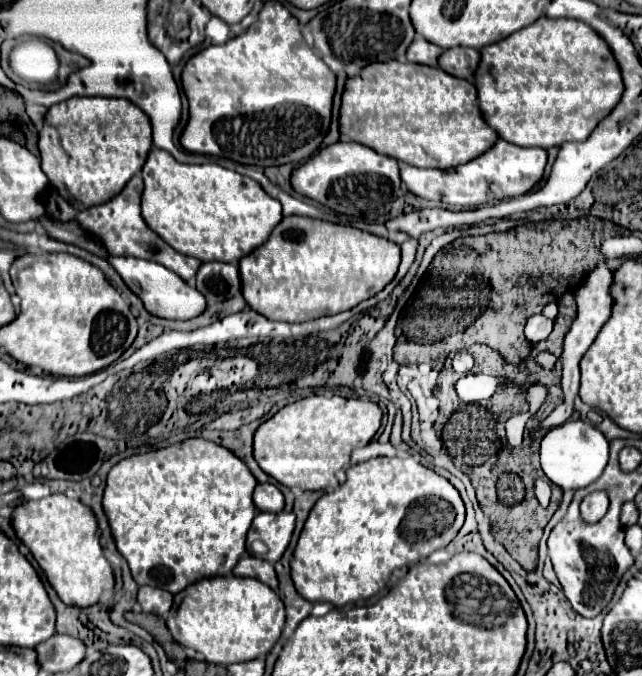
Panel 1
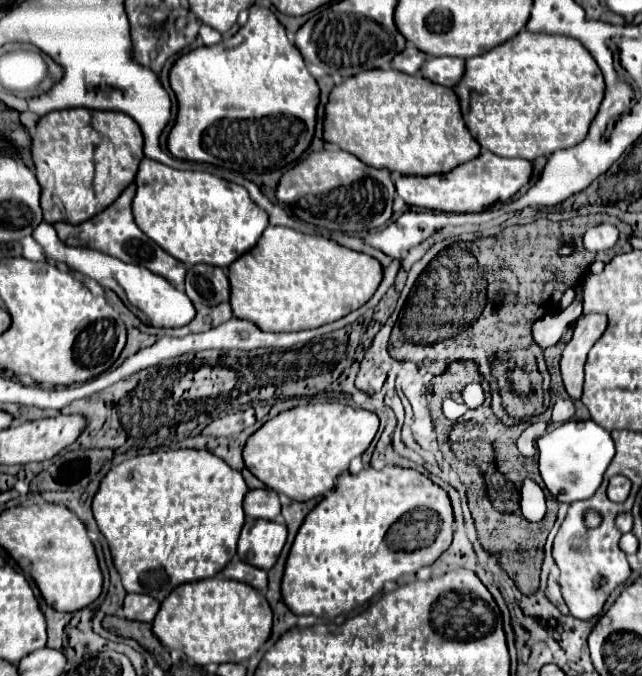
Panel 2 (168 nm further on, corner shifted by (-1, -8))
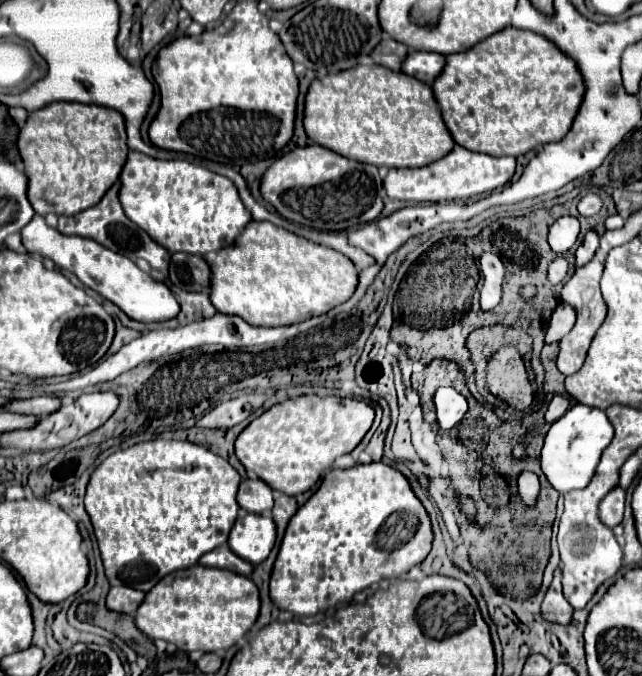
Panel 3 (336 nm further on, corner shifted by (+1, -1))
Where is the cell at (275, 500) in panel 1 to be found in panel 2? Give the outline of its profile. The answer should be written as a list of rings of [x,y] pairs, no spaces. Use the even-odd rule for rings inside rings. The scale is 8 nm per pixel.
[[[263,488],[263,490],[249,490],[243,502],[245,514],[251,518],[265,518],[275,520],[281,512],[281,504],[275,490]]]

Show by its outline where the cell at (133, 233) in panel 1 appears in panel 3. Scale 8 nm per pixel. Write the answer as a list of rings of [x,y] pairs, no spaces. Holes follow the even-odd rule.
[[[115,183],[115,185],[103,195],[103,199],[101,199],[97,205],[93,205],[93,207],[81,211],[81,213],[77,213],[77,215],[61,215],[57,229],[59,229],[61,233],[65,233],[65,235],[89,237],[89,239],[93,239],[93,241],[105,245],[107,249],[113,249],[115,253],[121,253],[121,255],[125,255],[125,257],[141,257],[141,259],[145,259],[155,271],[167,275],[169,257],[171,257],[169,251],[163,249],[161,245],[157,245],[143,229],[137,229],[137,225],[133,225],[133,223],[125,217],[123,209],[121,209],[121,203],[119,203],[119,199],[117,199],[117,193],[119,193],[119,183]]]

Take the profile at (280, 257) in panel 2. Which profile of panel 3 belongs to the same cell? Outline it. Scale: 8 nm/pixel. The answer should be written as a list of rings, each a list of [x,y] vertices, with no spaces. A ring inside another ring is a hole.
[[[249,221],[237,241],[217,253],[209,263],[211,267],[211,293],[209,299],[219,313],[237,315],[255,327],[279,327],[291,325],[315,315],[327,313],[335,305],[347,301],[357,287],[359,269],[341,253],[311,243],[305,237],[275,227],[269,221]]]

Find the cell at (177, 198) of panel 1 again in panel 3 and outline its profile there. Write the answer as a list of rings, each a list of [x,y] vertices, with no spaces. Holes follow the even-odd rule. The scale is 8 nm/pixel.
[[[129,151],[119,181],[119,201],[125,215],[169,253],[217,253],[229,247],[249,223],[249,211],[243,207],[233,181],[189,161],[153,159]]]

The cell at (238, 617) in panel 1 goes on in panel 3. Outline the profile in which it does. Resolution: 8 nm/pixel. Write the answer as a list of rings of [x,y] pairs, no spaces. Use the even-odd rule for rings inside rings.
[[[193,565],[165,575],[135,613],[135,625],[149,639],[175,643],[183,651],[221,651],[241,639],[259,615],[259,591],[255,583],[227,569]]]

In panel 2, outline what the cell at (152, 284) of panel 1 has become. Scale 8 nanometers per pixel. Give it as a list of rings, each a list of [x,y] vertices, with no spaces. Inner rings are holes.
[[[41,222],[39,228],[35,228],[33,232],[33,238],[43,246],[47,258],[53,258],[57,262],[67,262],[69,268],[77,268],[77,272],[97,280],[103,288],[111,288],[119,294],[119,298],[125,302],[125,306],[135,314],[139,316],[143,322],[147,322],[149,326],[155,326],[155,328],[179,328],[179,326],[185,326],[189,324],[193,318],[195,318],[195,306],[193,302],[187,298],[185,292],[179,292],[173,284],[169,284],[167,280],[163,280],[163,276],[157,276],[153,274],[151,270],[143,268],[143,266],[137,266],[137,264],[125,264],[117,258],[111,258],[103,252],[95,252],[91,248],[73,248],[73,246],[65,246],[55,228],[47,222]]]

